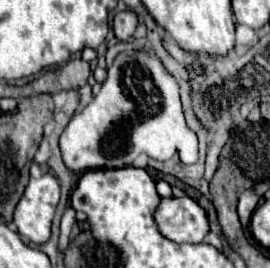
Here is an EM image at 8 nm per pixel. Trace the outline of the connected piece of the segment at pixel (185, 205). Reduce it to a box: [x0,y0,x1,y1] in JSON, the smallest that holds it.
[154,196,208,242]

